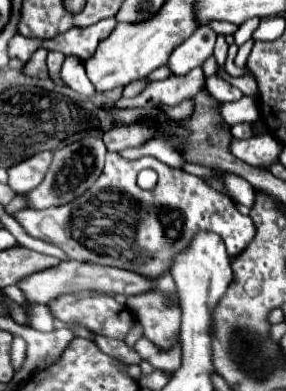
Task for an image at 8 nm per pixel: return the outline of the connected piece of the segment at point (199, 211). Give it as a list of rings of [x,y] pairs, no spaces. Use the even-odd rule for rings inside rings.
[[[118,152],[106,156],[102,176],[80,198],[64,206],[16,212],[16,220],[30,236],[60,246],[72,260],[124,268],[152,282],[170,272],[174,258],[200,230],[220,234],[230,258],[240,256],[256,236],[252,218],[240,214],[234,202],[204,178],[170,168],[152,156],[124,160]],[[144,168],[158,172],[158,184],[152,190],[142,190],[136,184],[136,176]]]

